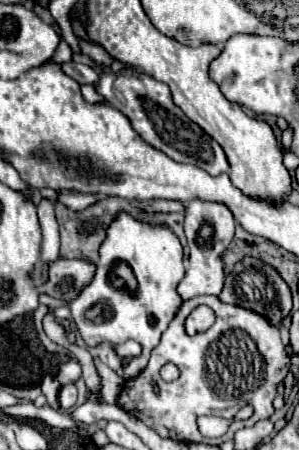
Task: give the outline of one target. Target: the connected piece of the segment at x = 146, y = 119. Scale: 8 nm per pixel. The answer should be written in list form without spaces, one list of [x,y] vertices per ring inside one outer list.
[[[123,69],[119,73],[101,73],[99,81],[95,83],[95,89],[105,99],[105,105],[121,111],[131,121],[131,127],[149,145],[163,151],[171,159],[197,165],[211,175],[229,171],[227,157],[219,147],[219,143],[211,139],[199,125],[187,119],[187,115],[173,103],[171,91],[165,83],[155,81],[153,77],[145,75],[139,69]]]

